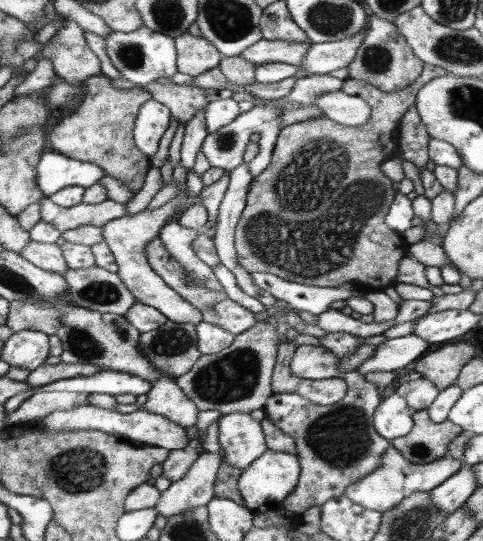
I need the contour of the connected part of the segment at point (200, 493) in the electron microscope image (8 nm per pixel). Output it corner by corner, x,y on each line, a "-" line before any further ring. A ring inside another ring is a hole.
216,419
205,432
205,436
200,438
200,442
203,445
203,450
199,454
198,459
189,467
187,473
182,479
172,482
172,484
160,495
159,501
155,509
158,511
158,515
163,517
171,517
172,515
179,515
185,510
206,506
207,503
213,499
214,486
216,483
216,477
220,463
222,462
222,455
219,452
219,430
218,419

